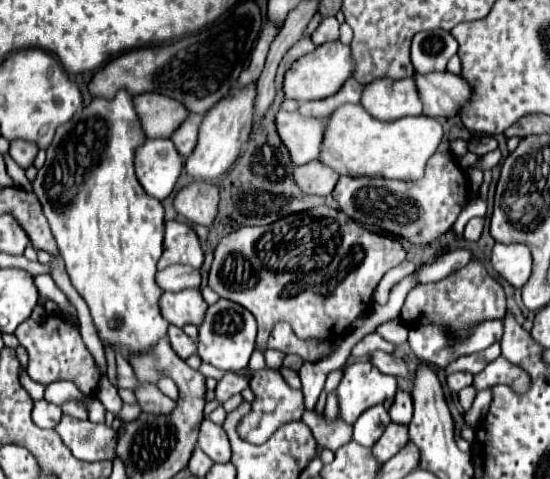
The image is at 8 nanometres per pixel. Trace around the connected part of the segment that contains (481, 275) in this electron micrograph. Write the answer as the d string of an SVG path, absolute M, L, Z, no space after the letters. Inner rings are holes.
M475 259L467 263L463 269L451 273L443 281L437 281L435 285L431 283L421 283L417 285L405 299L401 319L407 325L413 323L445 323L449 329L455 333L457 339L465 337L467 331L485 321L485 319L503 319L505 317L505 293L503 287L497 279L493 279L487 271L487 267ZM417 315L417 319L413 319Z

